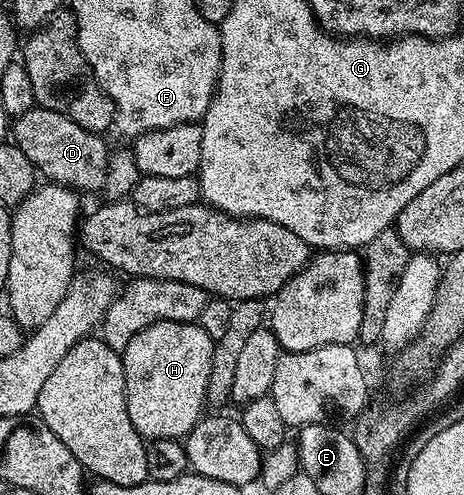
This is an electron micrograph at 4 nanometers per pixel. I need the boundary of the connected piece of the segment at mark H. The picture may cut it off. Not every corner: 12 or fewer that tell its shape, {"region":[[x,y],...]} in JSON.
{"region":[[156,322],[123,352],[127,416],[142,439],[192,432],[214,341]]}

